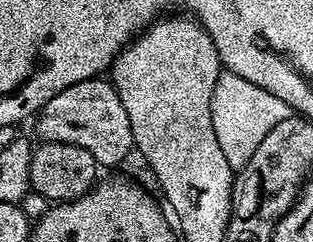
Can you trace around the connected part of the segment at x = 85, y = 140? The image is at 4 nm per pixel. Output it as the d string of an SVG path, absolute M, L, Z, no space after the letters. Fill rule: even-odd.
M94 78L75 82L47 102L43 111L36 117L37 132L42 141L50 144L70 144L87 150L97 160L98 165L113 168L128 158L134 151L131 134L131 118L119 102L119 94L112 83L105 78Z

